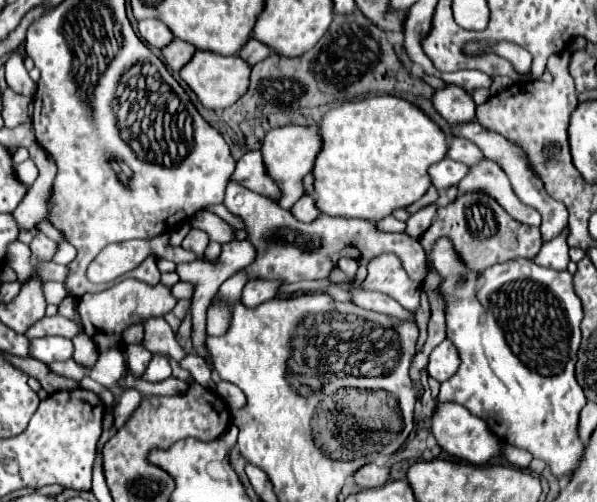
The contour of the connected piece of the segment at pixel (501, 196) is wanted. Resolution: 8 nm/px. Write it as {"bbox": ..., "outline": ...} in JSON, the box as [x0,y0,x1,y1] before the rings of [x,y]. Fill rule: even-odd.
{"bbox":[457,160,541,226],"outline":[[[483,160],[481,164],[477,164],[477,168],[469,168],[469,176],[465,176],[465,180],[461,180],[461,184],[457,188],[459,188],[459,194],[485,192],[485,194],[493,196],[503,206],[503,210],[507,210],[511,214],[511,218],[515,218],[521,224],[527,224],[527,226],[541,224],[537,210],[529,208],[529,206],[521,204],[521,200],[517,200],[505,172],[501,172],[501,168],[497,168],[497,164],[489,164],[489,160]]]}

